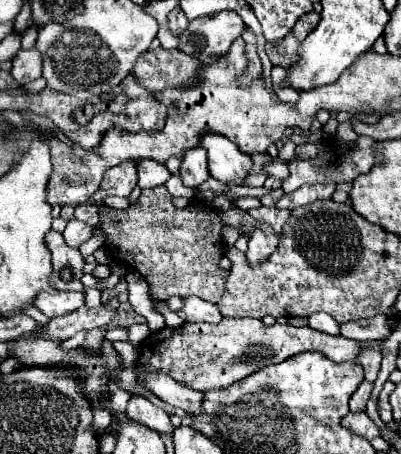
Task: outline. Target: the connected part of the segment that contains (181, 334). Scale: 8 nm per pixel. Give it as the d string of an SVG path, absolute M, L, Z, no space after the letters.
M224 318L220 324L186 322L178 328L162 328L158 332L152 332L144 342L140 342L138 350L140 350L140 358L136 364L138 384L146 386L144 382L146 372L164 372L176 378L176 382L190 386L192 390L208 392L216 388L228 388L264 366L278 364L306 350L322 352L334 362L354 360L356 354L362 350L362 344L342 336L330 336L312 330L310 326L304 328L296 328L290 324L264 326L262 320L254 318Z

